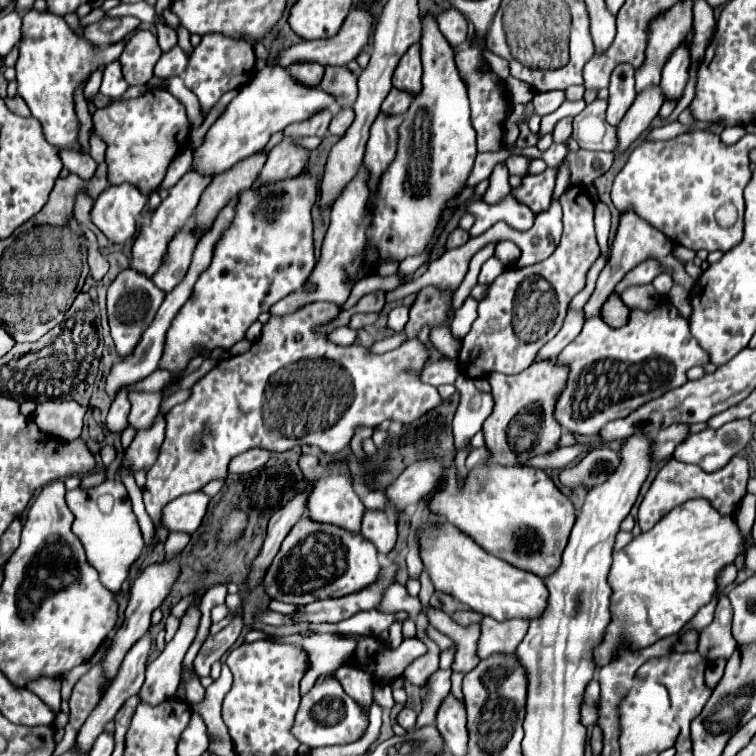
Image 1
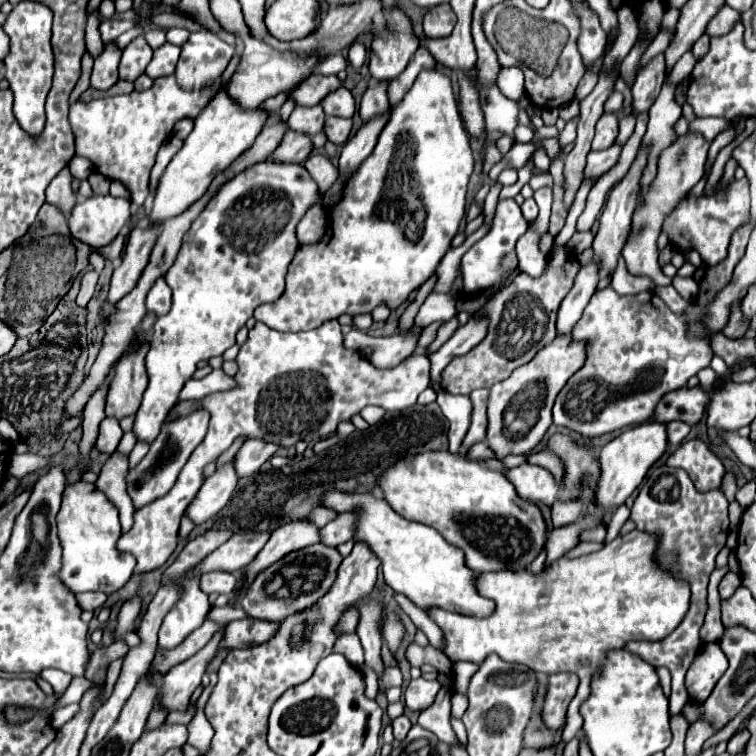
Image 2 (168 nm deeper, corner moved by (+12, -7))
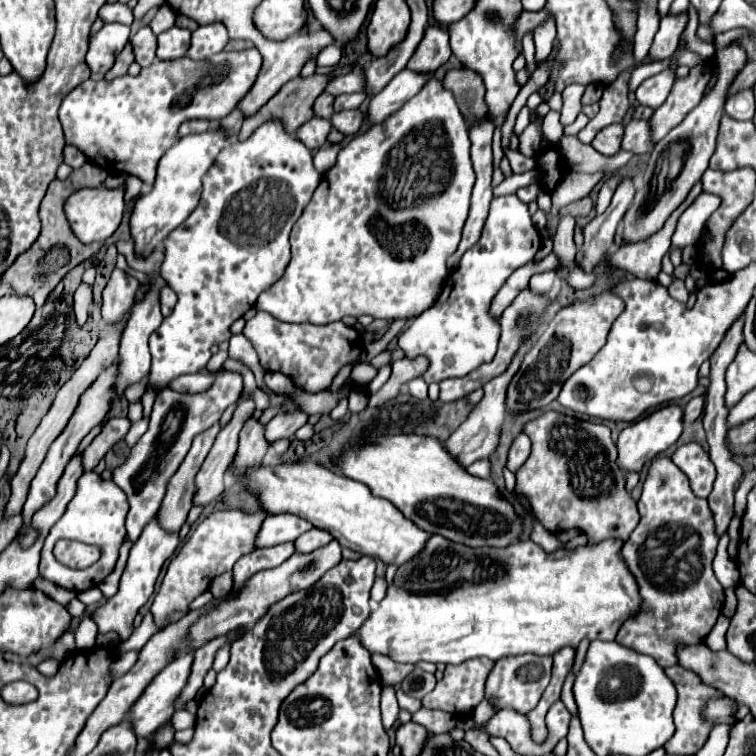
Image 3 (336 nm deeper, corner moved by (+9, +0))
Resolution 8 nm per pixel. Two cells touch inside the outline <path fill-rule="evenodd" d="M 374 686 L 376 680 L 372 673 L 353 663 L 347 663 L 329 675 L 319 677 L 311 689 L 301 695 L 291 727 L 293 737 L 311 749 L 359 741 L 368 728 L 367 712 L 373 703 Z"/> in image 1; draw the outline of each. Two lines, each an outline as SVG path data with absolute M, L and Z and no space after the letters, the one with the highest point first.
M347 663L331 672L331 675L341 681L346 694L351 695L352 699L364 708L364 712L369 712L373 703L373 689L376 686L372 673L356 664Z
M331 674L323 675L316 680L311 689L301 700L295 717L291 732L293 737L309 748L324 746L347 745L359 741L368 728L369 716L364 708L347 695L341 681Z

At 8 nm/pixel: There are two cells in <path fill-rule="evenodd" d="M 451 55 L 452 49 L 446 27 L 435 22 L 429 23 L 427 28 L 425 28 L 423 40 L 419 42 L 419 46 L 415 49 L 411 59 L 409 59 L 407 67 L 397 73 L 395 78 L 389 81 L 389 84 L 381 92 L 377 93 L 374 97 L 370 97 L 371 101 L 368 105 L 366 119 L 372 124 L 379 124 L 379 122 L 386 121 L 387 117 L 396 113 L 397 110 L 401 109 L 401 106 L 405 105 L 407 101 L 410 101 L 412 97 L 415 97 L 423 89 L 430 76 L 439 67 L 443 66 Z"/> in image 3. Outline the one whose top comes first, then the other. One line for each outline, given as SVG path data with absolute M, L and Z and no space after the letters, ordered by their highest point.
M431 22L425 28L423 40L409 59L406 69L433 75L451 55L448 30L441 24Z
M402 69L381 92L370 97L366 119L372 124L386 121L387 117L396 113L401 106L423 89L430 76L430 74L419 73L412 69Z

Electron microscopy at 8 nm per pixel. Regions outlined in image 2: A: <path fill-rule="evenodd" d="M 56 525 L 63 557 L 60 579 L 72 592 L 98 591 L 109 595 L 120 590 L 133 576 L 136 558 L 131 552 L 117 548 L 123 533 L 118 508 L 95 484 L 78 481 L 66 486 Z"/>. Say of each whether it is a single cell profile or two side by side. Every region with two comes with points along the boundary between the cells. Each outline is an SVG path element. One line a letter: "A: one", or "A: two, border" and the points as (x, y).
A: one

